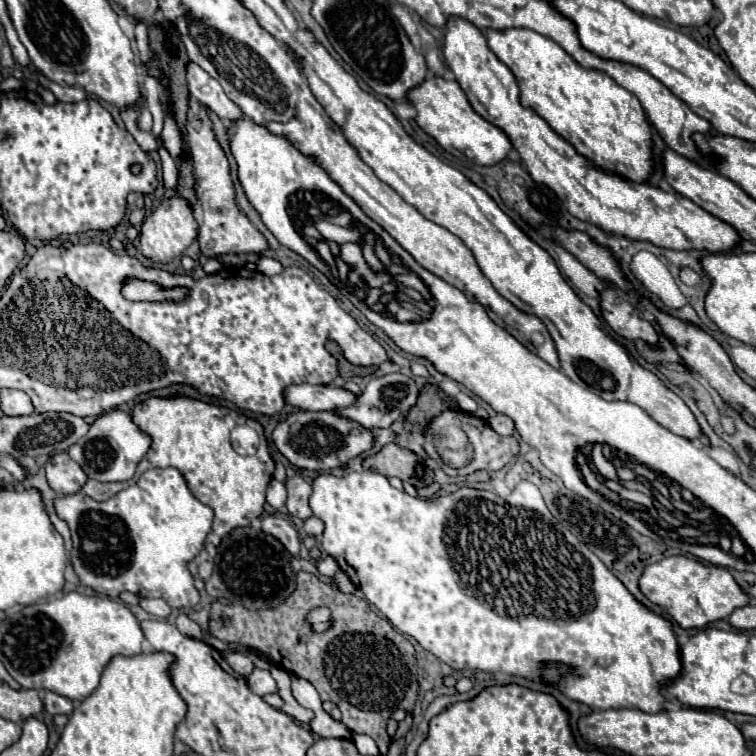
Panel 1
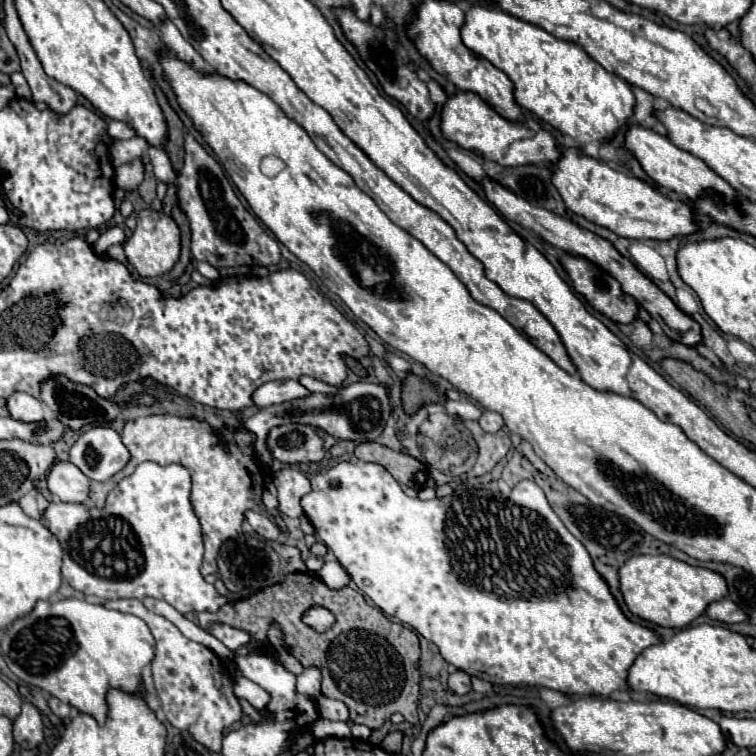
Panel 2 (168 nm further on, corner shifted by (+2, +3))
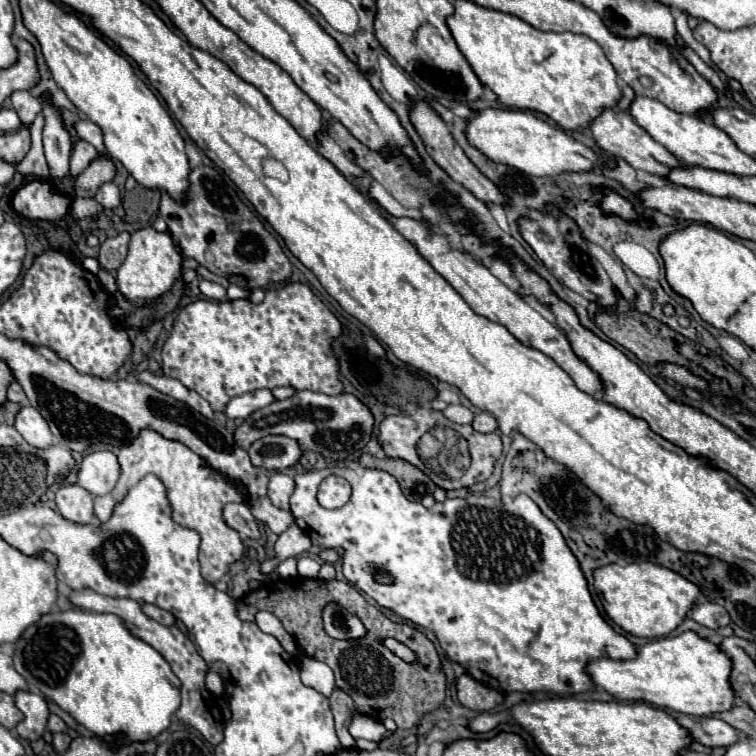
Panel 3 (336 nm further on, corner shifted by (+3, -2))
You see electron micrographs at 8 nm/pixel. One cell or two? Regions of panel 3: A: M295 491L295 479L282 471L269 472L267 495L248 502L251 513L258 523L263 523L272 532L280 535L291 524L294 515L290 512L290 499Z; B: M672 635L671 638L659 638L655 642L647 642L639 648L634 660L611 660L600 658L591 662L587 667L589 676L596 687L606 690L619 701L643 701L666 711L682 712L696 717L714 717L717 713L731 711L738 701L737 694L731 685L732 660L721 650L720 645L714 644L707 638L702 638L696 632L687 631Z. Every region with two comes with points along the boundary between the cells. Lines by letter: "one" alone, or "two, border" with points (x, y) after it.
A: two, border (265, 495), (273, 504), (289, 511)
B: one

